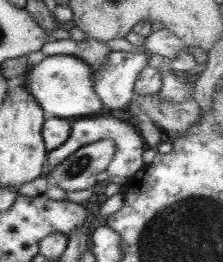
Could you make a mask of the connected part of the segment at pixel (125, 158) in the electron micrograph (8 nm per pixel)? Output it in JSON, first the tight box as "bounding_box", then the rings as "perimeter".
{"bounding_box":[46,114,144,178],"perimeter":[[[113,114],[107,117],[90,116],[71,120],[70,130],[66,140],[60,144],[58,148],[47,151],[46,170],[51,169],[64,157],[70,156],[77,148],[83,147],[86,144],[98,142],[104,138],[109,138],[113,142],[113,155],[106,168],[109,176],[126,176],[132,178],[132,175],[138,172],[144,164],[142,162],[142,150],[144,150],[144,146],[142,146],[143,140],[135,127],[125,120],[116,119],[116,116]]]}

